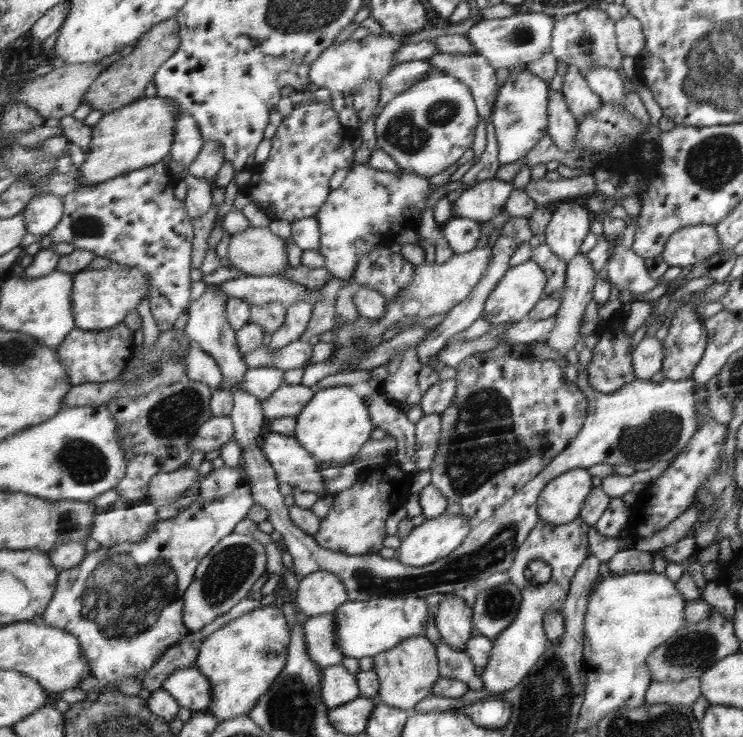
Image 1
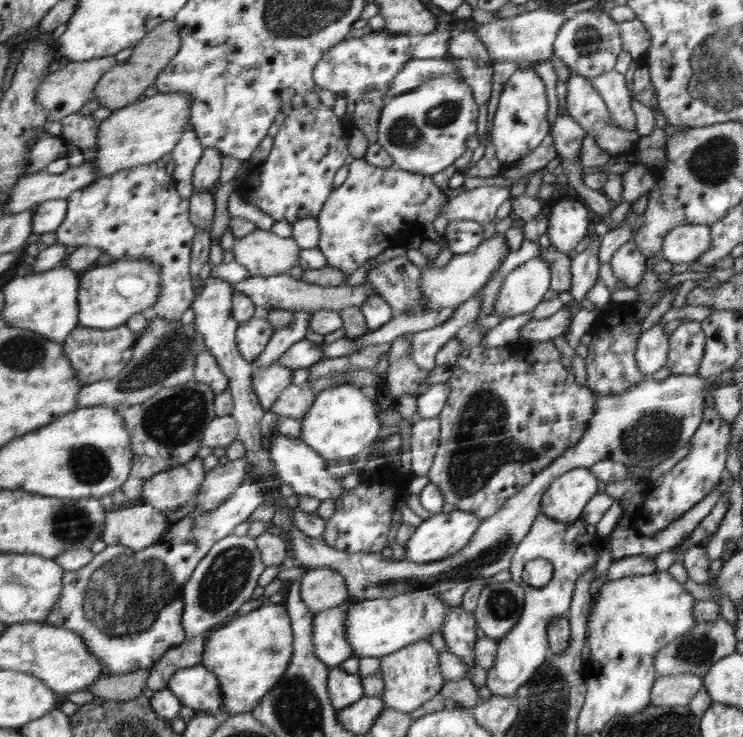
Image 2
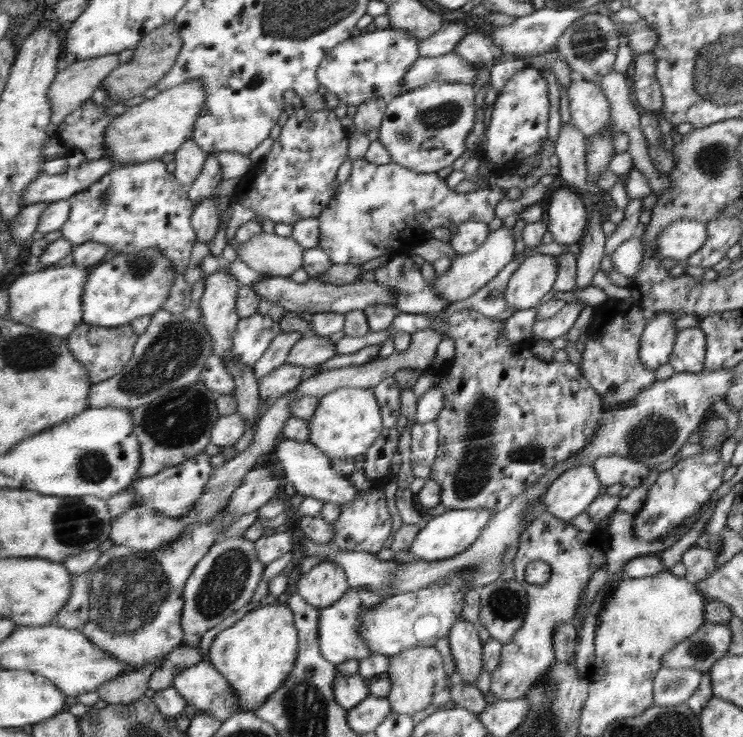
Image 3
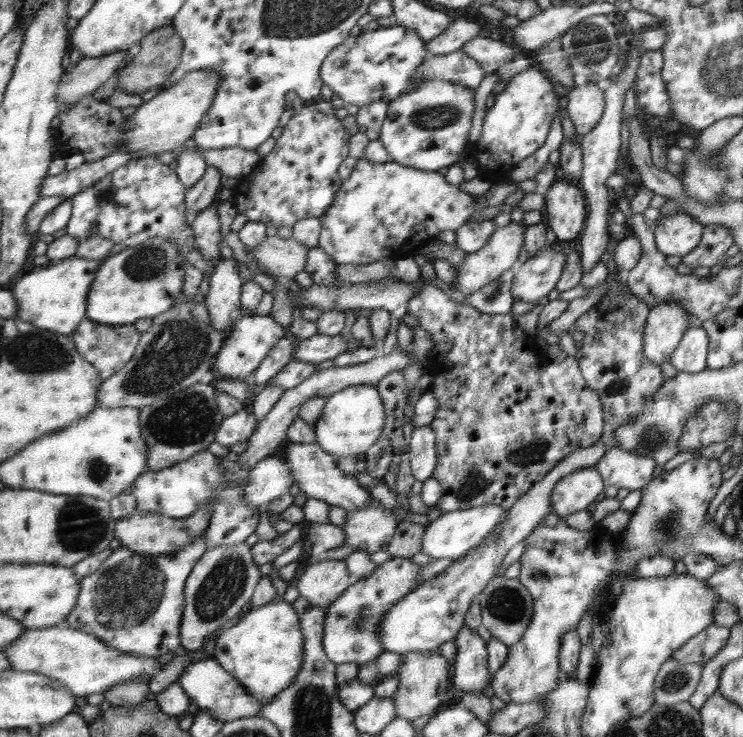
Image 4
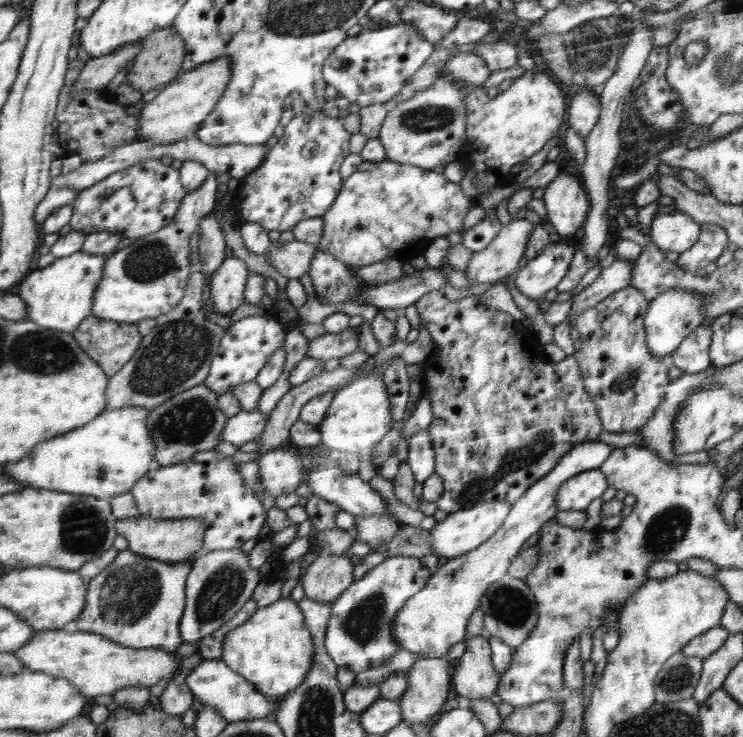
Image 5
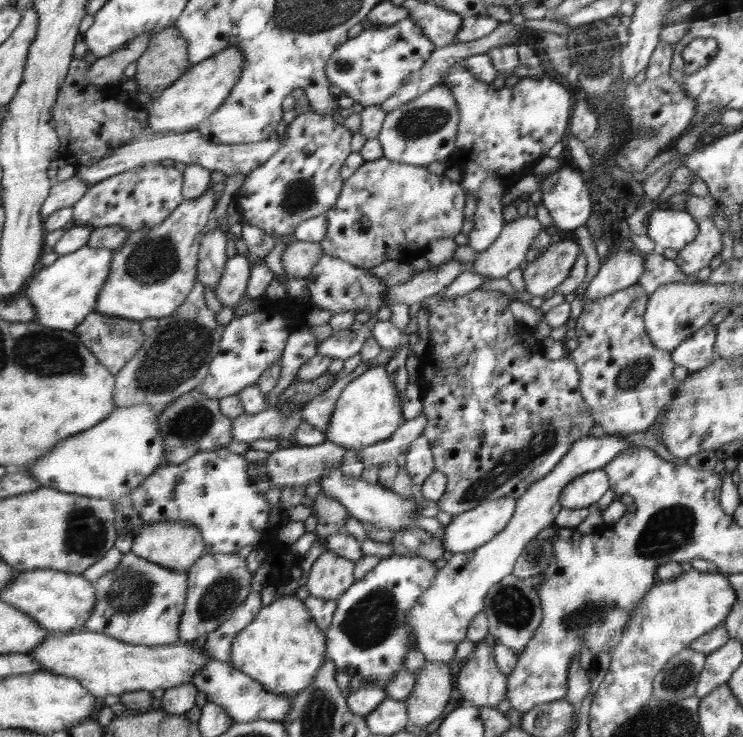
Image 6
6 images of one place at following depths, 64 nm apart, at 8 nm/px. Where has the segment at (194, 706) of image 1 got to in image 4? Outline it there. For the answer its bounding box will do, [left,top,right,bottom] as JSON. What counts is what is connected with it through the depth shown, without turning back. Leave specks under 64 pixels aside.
[177,658,265,721]

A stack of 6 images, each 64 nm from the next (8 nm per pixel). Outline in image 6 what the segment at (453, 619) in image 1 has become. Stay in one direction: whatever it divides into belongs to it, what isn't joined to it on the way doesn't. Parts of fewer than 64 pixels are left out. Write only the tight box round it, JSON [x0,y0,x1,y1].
[457,639,506,707]

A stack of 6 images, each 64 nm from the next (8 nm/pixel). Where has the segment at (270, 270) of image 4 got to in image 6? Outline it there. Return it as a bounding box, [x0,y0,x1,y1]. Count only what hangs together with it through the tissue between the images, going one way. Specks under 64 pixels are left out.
[281,240,324,277]

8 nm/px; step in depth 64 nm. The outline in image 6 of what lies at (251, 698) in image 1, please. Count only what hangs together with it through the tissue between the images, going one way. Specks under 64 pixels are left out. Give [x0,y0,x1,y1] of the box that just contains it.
[228,594,328,695]

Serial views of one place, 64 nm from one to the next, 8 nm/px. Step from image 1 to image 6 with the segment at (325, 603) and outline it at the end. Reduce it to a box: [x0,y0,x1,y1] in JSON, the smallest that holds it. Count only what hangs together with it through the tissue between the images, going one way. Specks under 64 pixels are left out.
[305,550,355,599]

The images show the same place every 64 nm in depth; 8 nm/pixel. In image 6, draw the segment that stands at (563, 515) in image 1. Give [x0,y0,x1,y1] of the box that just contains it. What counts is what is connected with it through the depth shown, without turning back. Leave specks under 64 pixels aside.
[558,469,609,508]

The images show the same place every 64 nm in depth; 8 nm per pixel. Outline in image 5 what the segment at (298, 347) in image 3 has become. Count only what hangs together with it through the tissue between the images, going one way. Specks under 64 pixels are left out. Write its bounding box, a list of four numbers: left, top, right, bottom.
[307,326,361,361]

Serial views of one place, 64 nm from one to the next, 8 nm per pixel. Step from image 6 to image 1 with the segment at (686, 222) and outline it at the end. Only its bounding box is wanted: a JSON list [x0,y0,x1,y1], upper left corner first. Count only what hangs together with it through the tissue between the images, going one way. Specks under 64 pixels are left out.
[661,223,722,271]

